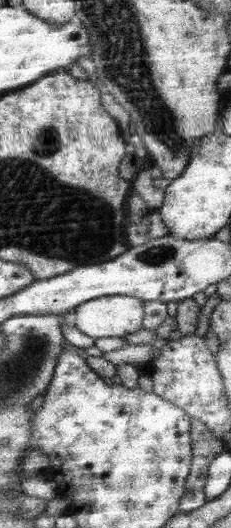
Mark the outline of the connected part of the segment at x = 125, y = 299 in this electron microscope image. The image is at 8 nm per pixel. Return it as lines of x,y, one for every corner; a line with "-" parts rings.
104,296
80,304
73,324
91,338
123,338
144,327
145,301
133,296

